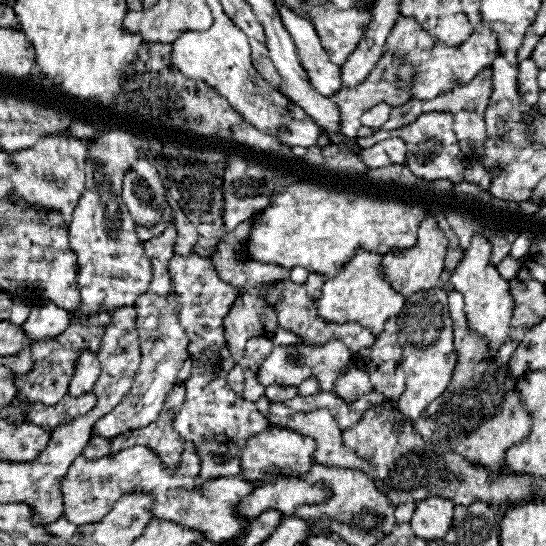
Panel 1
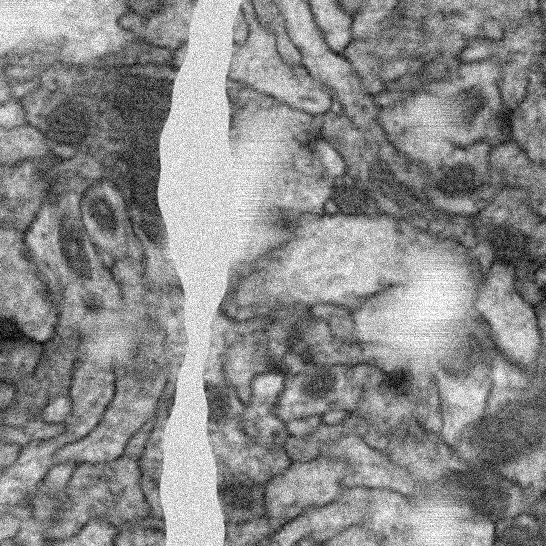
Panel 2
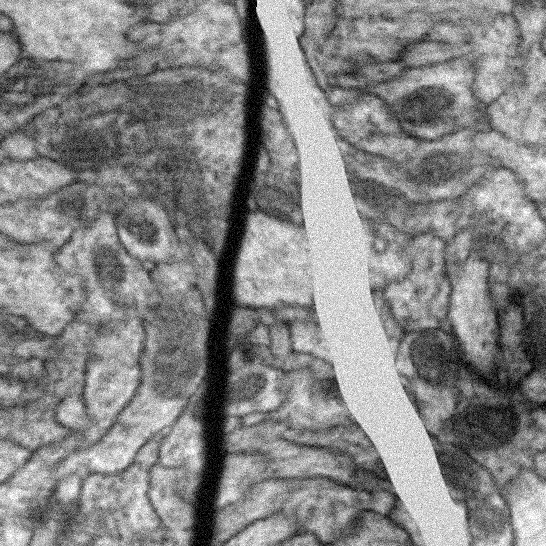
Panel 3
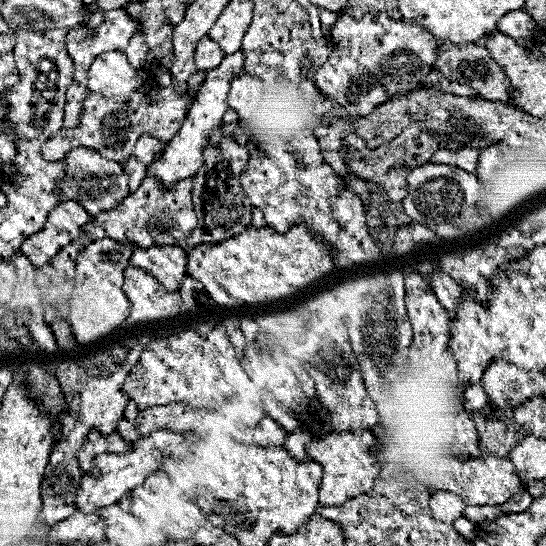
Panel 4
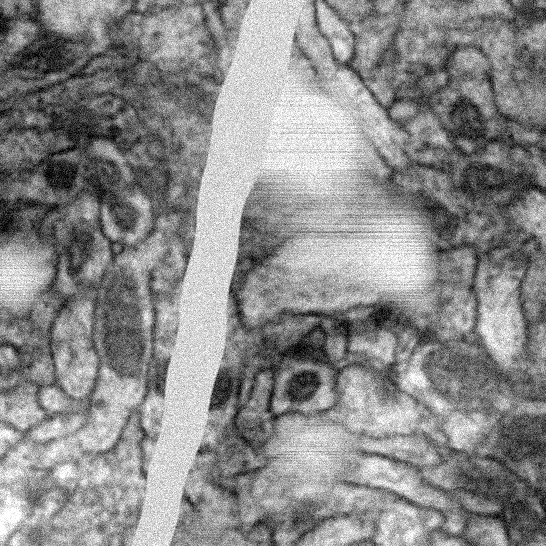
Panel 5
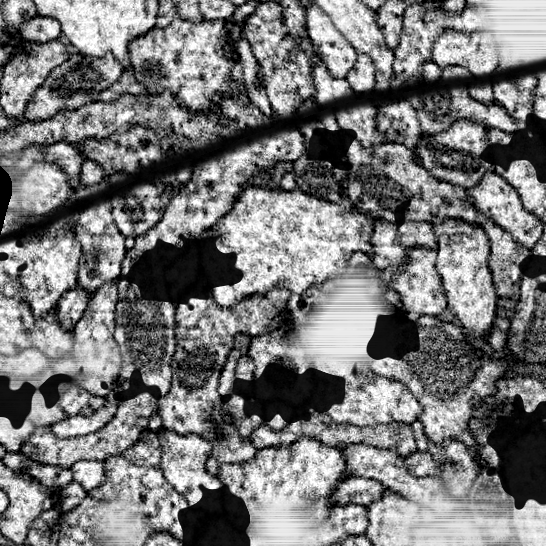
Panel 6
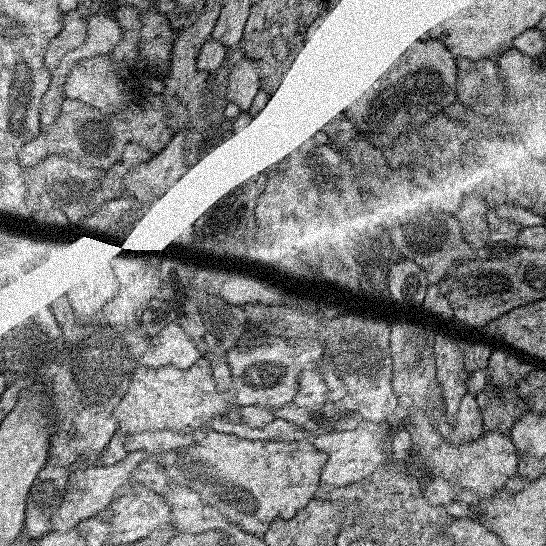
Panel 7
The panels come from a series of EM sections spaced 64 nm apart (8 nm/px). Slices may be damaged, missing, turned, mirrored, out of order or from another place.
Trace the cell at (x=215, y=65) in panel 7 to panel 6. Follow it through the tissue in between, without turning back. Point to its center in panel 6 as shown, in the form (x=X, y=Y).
(x=364, y=77)

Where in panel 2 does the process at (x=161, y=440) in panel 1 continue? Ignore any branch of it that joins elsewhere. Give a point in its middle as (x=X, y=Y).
(x=123, y=476)

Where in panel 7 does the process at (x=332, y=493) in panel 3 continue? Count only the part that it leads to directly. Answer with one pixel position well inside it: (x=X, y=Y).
(x=135, y=514)

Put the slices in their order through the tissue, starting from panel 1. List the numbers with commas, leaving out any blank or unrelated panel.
1, 2, 3, 5, 6, 4, 7

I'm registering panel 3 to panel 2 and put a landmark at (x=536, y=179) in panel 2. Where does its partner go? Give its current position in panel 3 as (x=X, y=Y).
(x=521, y=160)

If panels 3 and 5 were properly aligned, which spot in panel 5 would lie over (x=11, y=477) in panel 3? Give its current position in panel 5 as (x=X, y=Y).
(x=6, y=457)

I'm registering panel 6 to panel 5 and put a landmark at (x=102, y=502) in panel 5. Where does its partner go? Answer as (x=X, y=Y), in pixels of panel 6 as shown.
(x=120, y=500)

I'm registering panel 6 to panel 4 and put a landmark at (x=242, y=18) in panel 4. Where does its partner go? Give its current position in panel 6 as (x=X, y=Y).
(x=323, y=42)

